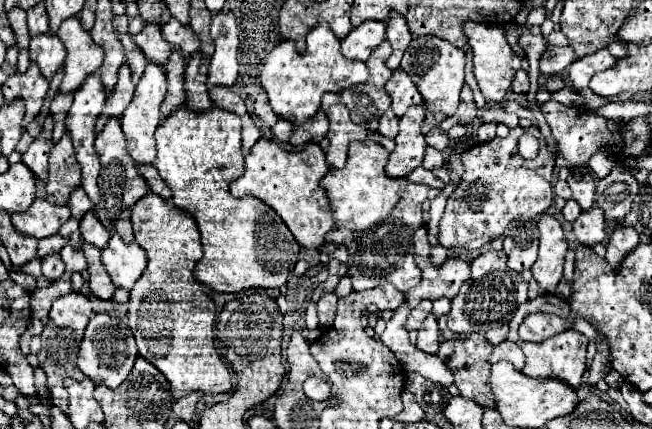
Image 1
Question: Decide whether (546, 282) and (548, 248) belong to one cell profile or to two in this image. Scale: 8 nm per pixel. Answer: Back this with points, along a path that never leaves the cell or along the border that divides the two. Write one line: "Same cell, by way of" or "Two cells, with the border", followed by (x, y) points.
Same cell, by way of (545, 264)

